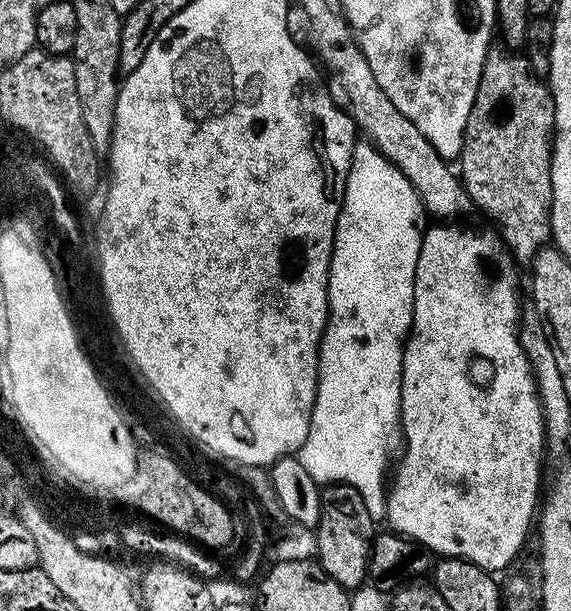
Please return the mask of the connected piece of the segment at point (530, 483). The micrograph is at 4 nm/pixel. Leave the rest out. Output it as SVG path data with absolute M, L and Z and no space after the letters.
M442 221L442 222L439 222L439 223L438 223L438 224L437 224L437 225L434 225L434 226L438 226L438 227L430 227L430 226L427 226L427 227L426 227L426 228L425 228L425 230L423 230L423 232L422 232L422 244L421 244L421 245L420 245L420 257L419 257L419 258L418 258L418 260L417 260L417 261L416 261L416 277L415 277L415 278L414 278L414 316L413 316L413 317L412 317L412 325L411 325L411 326L410 326L410 334L409 334L409 335L407 335L407 336L406 336L406 341L405 341L405 344L404 344L404 346L403 346L403 349L402 349L402 413L401 413L401 416L400 416L400 435L401 435L401 438L402 438L402 439L403 439L403 440L404 440L404 447L405 447L405 443L406 443L406 452L404 452L404 453L403 453L403 455L402 455L402 460L400 460L400 461L399 461L399 463L398 463L398 468L396 468L396 467L397 467L397 463L396 463L396 466L395 466L395 467L394 467L394 468L393 468L393 471L392 471L392 478L391 478L391 479L390 479L390 480L389 480L389 483L388 483L388 496L387 496L387 499L386 499L386 519L387 519L387 520L388 520L388 523L391 523L391 525L392 525L392 526L394 526L394 527L391 527L391 528L393 528L393 530L394 530L394 531L395 531L395 532L397 532L397 534L399 534L399 535L405 535L405 536L406 536L406 538L407 538L407 539L412 539L412 540L414 540L414 542L415 542L415 543L422 543L422 544L423 544L423 545L424 545L424 546L425 546L425 547L428 547L428 548L430 548L430 550L431 550L431 552L434 552L434 553L437 553L437 554L438 554L438 555L439 555L439 556L442 556L442 557L449 557L449 558L451 558L451 559L466 559L466 560L467 560L467 561L468 561L468 562L469 562L469 563L475 563L475 564L476 564L476 565L480 565L480 566L481 566L481 567L482 567L482 568L483 568L483 569L484 569L484 570L486 570L486 571L489 571L489 572L491 572L491 573L498 573L498 570L500 570L500 569L501 569L501 567L506 567L506 566L508 566L508 565L509 565L509 563L510 563L510 562L512 562L512 561L513 561L513 559L514 559L514 558L516 558L516 557L517 557L517 555L518 555L518 550L520 550L520 549L521 549L521 547L522 547L522 546L524 546L524 545L525 545L525 543L526 543L526 534L528 534L528 533L529 533L529 531L530 531L530 527L531 527L531 531L532 531L532 524L533 524L533 523L534 523L534 522L535 522L535 519L536 519L536 508L537 508L537 507L538 507L538 506L539 506L539 503L540 503L540 484L541 484L541 483L542 483L542 482L543 482L543 479L544 479L544 442L545 442L545 431L544 431L544 429L543 429L543 425L542 425L542 406L541 406L541 405L540 405L540 403L539 403L539 401L538 401L538 391L537 391L537 387L536 387L536 386L535 386L535 384L534 384L534 373L533 373L533 371L531 371L531 369L530 369L530 362L529 362L529 361L528 361L528 359L527 359L527 357L526 357L526 354L525 354L525 353L524 353L524 349L523 349L523 348L522 348L522 346L521 346L521 345L520 345L520 341L519 341L519 340L518 340L518 329L519 329L519 326L520 326L520 306L519 306L519 307L518 307L518 305L517 305L517 303L516 303L516 291L517 291L517 289L518 289L518 271L517 271L517 269L516 269L516 268L514 268L514 266L516 266L516 260L515 260L515 258L514 258L514 256L513 256L513 255L511 255L511 254L510 254L510 252L509 252L509 250L508 250L508 248L507 248L507 246L506 246L506 244L505 244L505 243L503 243L503 241L502 241L502 237L501 237L501 235L499 235L499 234L497 234L497 233L495 233L495 232L494 232L494 231L493 231L493 230L490 230L490 231L491 231L491 232L490 232L490 231L486 231L486 232L484 232L484 233L483 233L483 235L480 235L480 234L478 234L478 233L470 233L470 232L469 232L469 231L468 231L468 230L466 230L466 229L458 229L458 228L456 228L456 227L449 227L449 226L450 226L450 225L451 225L451 224L450 224L450 223L449 223L449 222L446 222L446 221Z

